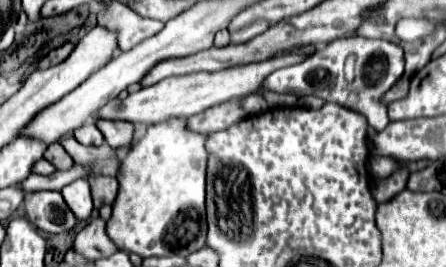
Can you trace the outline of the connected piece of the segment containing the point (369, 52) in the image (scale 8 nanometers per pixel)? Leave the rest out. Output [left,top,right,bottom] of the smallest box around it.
[260,37,404,131]

